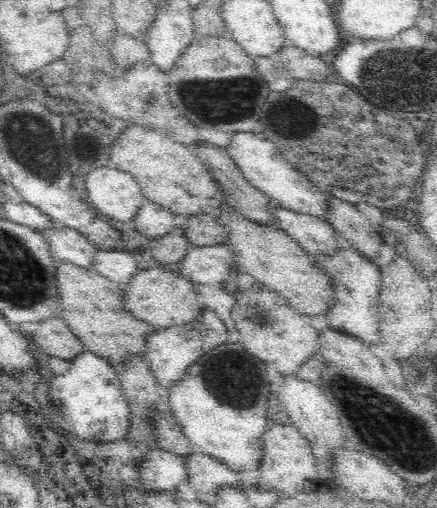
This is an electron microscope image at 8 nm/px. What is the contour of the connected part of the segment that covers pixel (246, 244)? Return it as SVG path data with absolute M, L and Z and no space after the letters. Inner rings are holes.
M221 201L210 213L223 226L226 245L233 255L237 273L251 275L257 284L281 296L288 307L301 314L325 314L333 298L332 280L317 269L312 256L305 253L297 243L283 231L271 224L259 224L245 217L229 202Z

